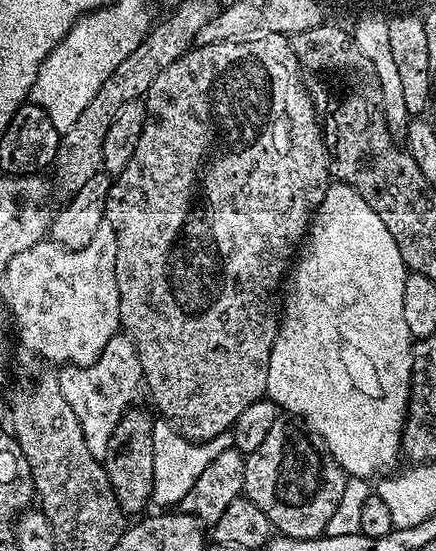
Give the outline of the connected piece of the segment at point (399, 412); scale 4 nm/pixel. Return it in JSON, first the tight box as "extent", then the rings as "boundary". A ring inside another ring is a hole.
{"extent":[266,183,414,478],"boundary":[[[331,183],[320,202],[318,211],[312,217],[312,223],[300,245],[300,255],[289,273],[288,283],[284,288],[286,305],[283,303],[280,308],[278,337],[274,340],[268,362],[266,396],[273,404],[278,405],[283,413],[301,421],[321,441],[325,451],[329,452],[330,457],[342,467],[343,472],[357,474],[362,478],[378,478],[383,474],[393,473],[397,469],[394,467],[398,464],[398,456],[400,460],[402,425],[406,423],[406,409],[410,407],[410,376],[414,372],[412,337],[407,324],[404,323],[404,282],[407,275],[408,269],[404,258],[400,258],[396,238],[392,238],[384,222],[380,222],[380,214],[376,214],[376,210],[372,210],[372,206],[368,206],[368,202],[364,202],[364,198],[360,198],[358,192],[351,192],[347,184]]]}

